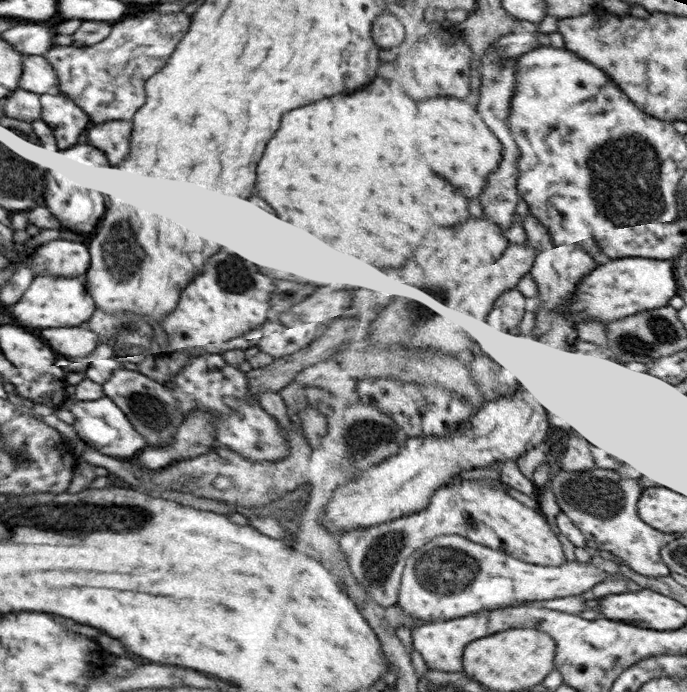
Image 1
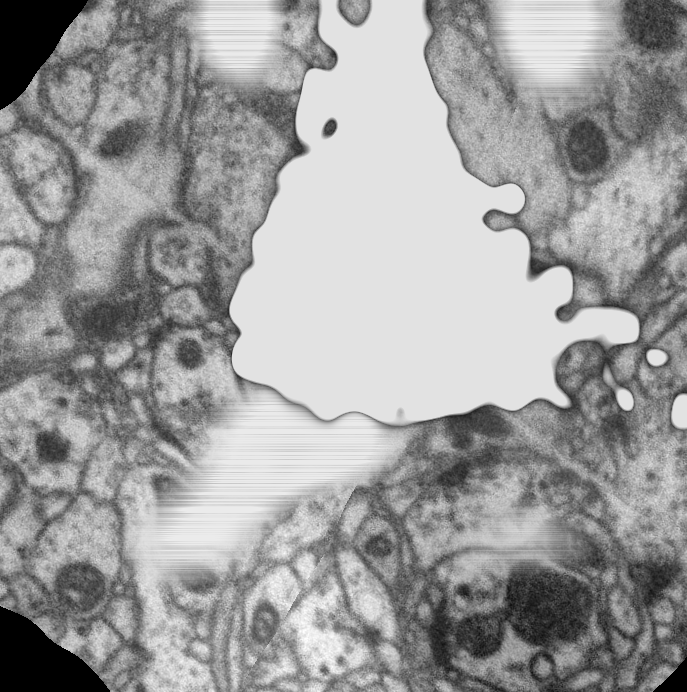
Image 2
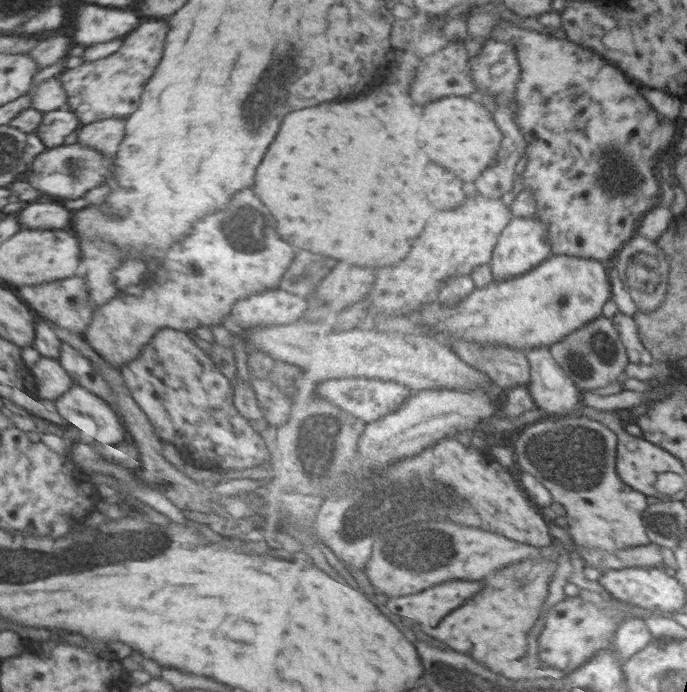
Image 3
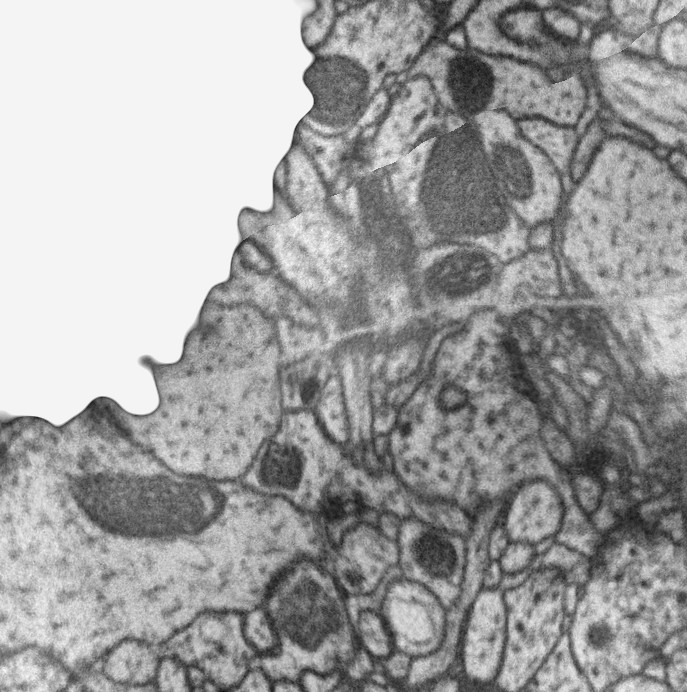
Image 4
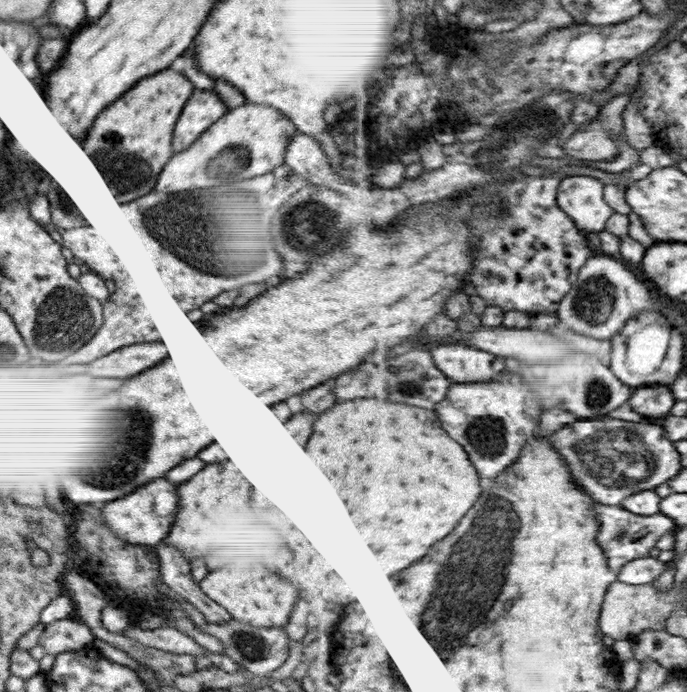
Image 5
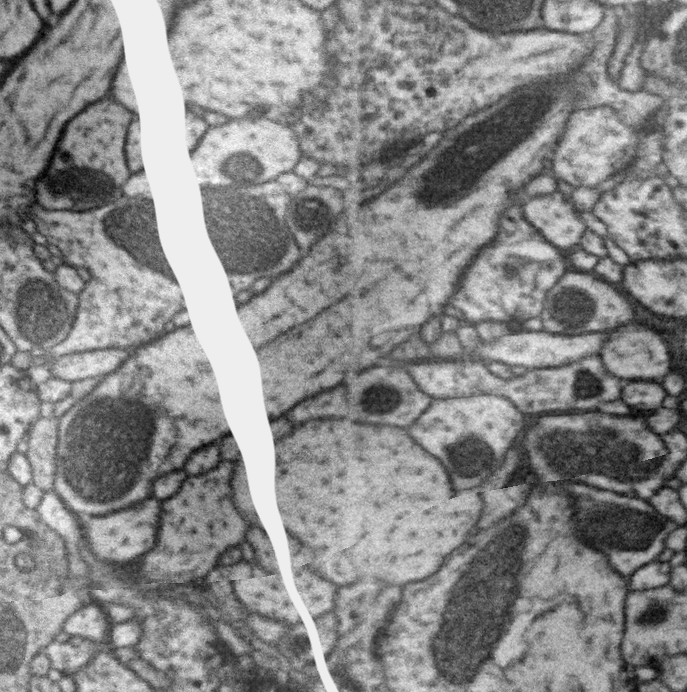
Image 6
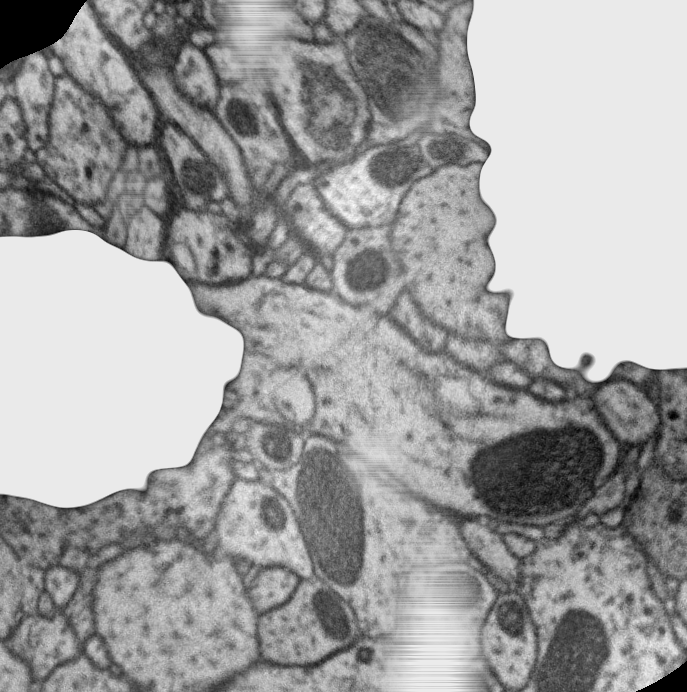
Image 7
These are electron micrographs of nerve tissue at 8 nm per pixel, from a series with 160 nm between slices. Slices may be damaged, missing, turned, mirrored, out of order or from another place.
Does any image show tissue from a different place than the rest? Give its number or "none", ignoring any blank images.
2

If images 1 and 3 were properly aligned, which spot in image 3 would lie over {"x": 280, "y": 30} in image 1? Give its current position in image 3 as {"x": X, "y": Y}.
{"x": 270, "y": 26}

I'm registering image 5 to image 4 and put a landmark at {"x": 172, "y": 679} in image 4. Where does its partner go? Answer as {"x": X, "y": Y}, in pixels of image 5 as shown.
{"x": 655, "y": 577}

